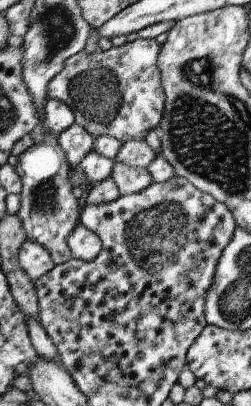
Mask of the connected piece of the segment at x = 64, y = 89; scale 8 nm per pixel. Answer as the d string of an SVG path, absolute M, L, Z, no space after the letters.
M137 38L92 54L82 50L70 56L62 71L50 80L47 99L64 102L72 110L75 123L92 137L112 136L122 143L144 140L150 130L157 130L165 106L158 66L160 48L156 38Z

